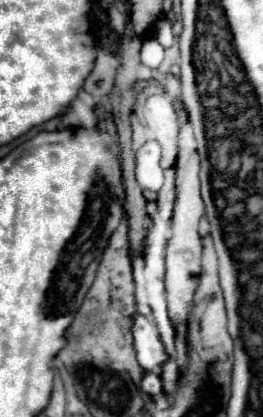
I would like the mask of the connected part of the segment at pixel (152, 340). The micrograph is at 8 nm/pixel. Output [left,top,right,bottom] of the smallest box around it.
[133,314,169,372]

